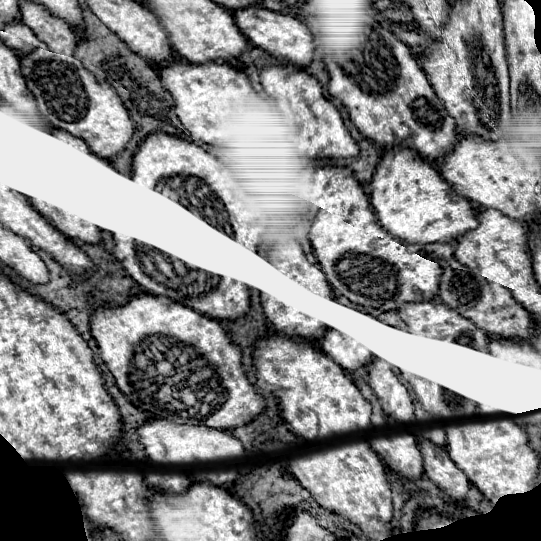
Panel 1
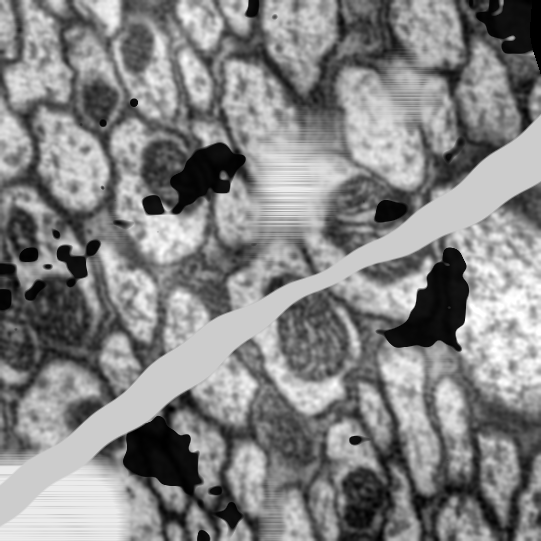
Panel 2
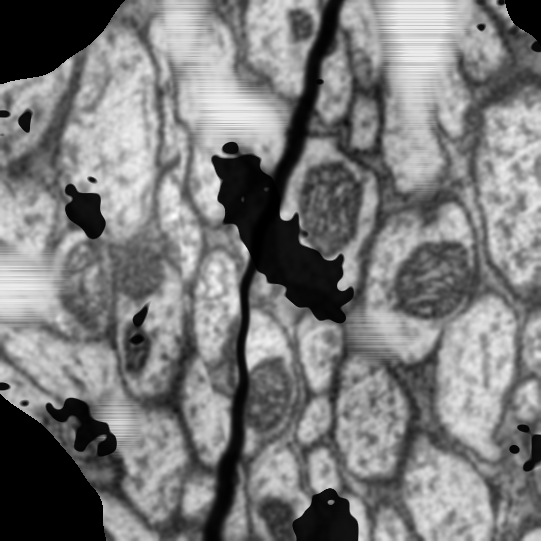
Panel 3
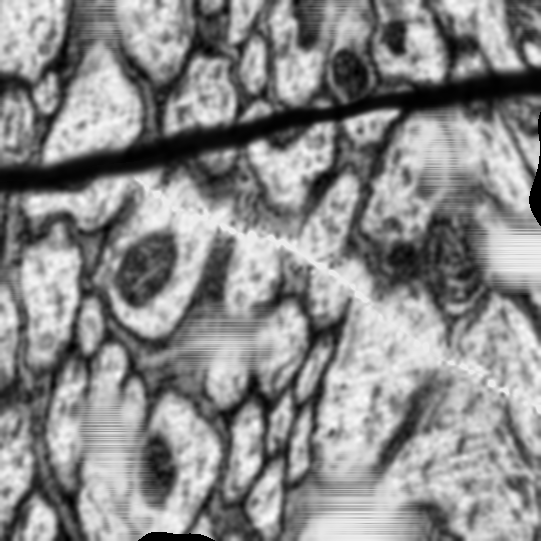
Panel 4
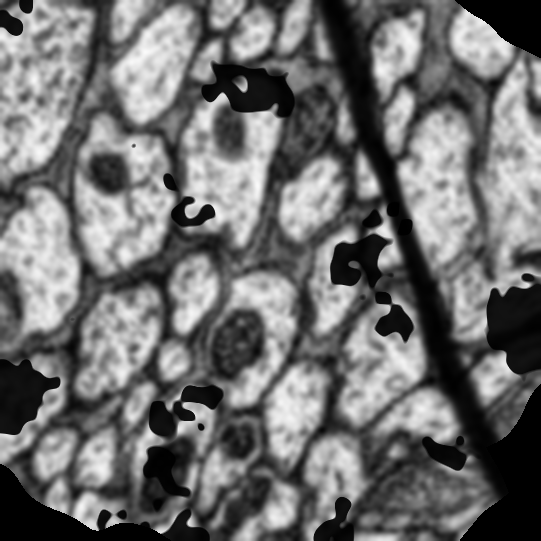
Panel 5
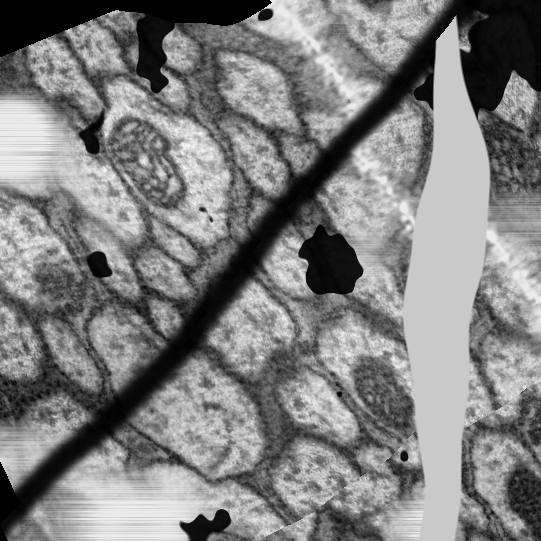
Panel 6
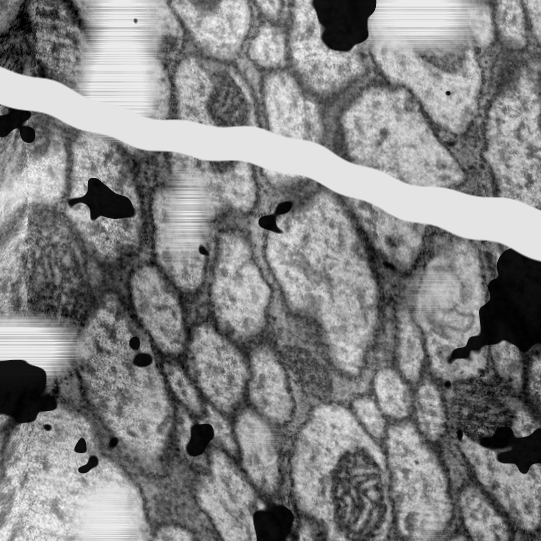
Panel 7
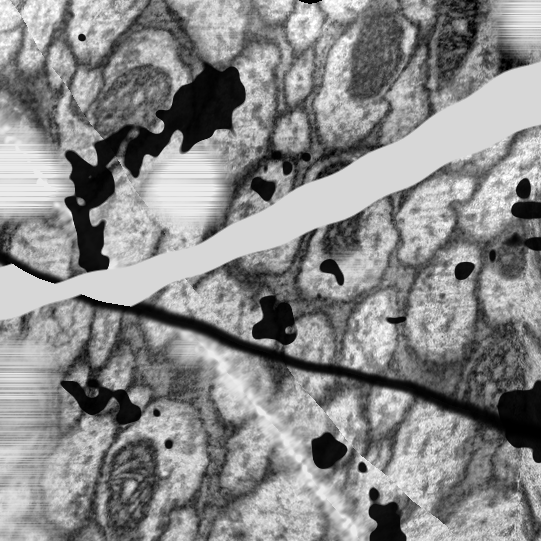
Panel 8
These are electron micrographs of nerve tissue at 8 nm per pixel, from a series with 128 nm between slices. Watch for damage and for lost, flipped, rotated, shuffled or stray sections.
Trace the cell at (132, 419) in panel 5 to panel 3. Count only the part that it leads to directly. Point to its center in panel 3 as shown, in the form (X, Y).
(324, 478)

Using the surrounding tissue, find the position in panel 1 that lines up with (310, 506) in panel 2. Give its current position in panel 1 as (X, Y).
(71, 45)

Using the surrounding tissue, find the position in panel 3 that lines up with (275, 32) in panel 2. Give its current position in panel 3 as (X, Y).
(411, 485)

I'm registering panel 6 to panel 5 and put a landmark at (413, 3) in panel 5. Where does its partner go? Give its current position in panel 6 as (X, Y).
(201, 41)

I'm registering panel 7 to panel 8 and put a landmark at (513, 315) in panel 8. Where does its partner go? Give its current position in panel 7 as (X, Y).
(37, 184)

